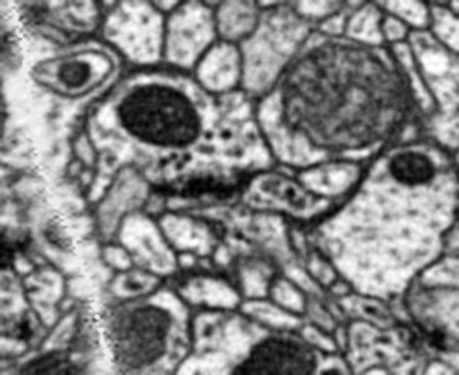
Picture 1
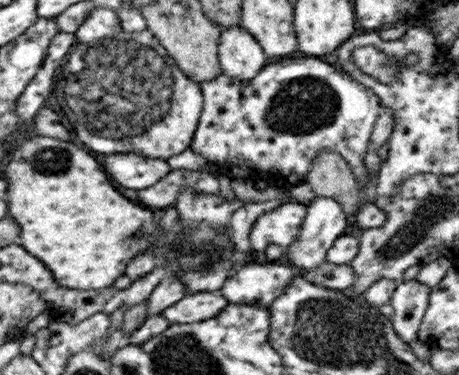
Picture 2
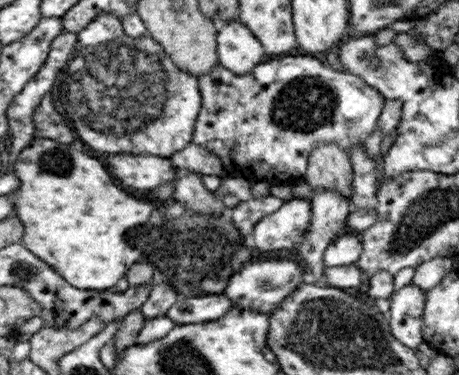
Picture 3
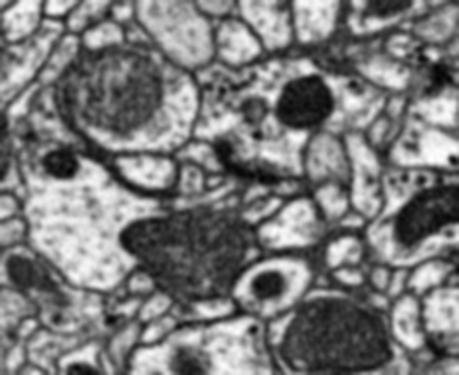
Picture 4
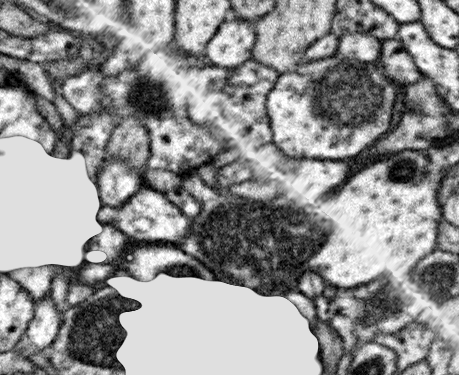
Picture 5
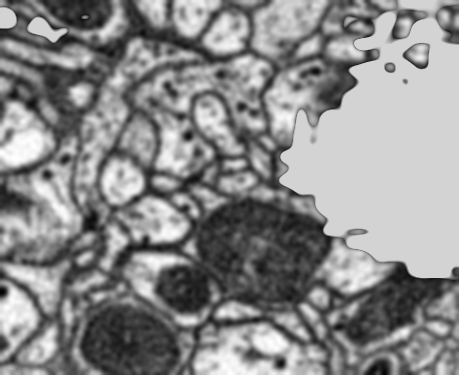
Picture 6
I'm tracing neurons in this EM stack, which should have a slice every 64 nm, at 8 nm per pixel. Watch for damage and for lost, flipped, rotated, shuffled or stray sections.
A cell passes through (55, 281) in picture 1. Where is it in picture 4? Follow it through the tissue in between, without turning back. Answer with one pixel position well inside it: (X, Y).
(405, 316)

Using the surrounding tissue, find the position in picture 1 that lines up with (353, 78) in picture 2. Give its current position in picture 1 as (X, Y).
(107, 86)

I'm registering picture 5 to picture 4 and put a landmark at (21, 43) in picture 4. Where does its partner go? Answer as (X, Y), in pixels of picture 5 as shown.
(444, 49)

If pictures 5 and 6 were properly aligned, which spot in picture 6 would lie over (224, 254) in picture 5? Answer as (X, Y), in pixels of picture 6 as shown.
(231, 260)

